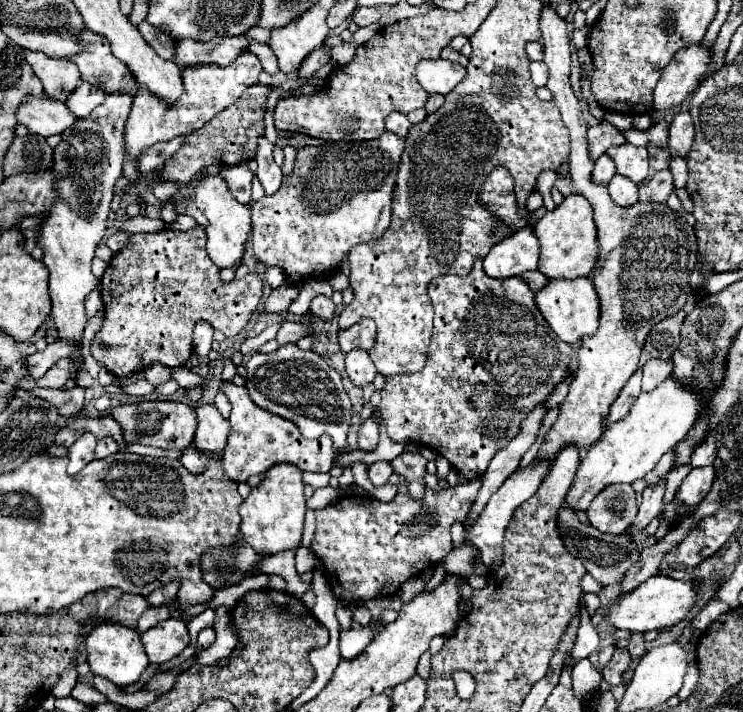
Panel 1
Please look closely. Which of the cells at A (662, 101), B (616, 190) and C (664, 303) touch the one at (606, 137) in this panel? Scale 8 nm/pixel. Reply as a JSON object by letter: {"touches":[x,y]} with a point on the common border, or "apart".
{"A":"apart","B":"apart","C":{"touches":[587,146]}}

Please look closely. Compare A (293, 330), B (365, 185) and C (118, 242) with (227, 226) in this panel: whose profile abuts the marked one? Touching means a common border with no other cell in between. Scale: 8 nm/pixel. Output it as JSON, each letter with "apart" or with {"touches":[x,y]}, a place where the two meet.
{"A":"apart","B":{"touches":[250,222]},"C":"apart"}

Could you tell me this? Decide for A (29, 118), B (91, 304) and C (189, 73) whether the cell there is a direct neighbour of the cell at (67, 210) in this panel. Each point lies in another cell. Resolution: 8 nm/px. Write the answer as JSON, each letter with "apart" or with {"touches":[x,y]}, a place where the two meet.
{"A":{"touches":[69,128]},"B":{"touches":[84,303]},"C":{"touches":[125,125]}}

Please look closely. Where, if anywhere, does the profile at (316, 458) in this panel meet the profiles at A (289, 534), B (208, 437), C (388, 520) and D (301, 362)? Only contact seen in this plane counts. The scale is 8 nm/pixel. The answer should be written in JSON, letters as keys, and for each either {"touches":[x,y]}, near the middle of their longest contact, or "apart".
{"A":{"touches":[285,462]},"B":{"touches":[228,436]},"C":"apart","D":{"touches":[288,420]}}

